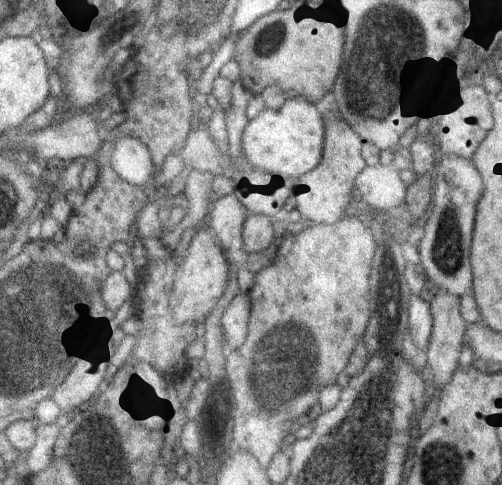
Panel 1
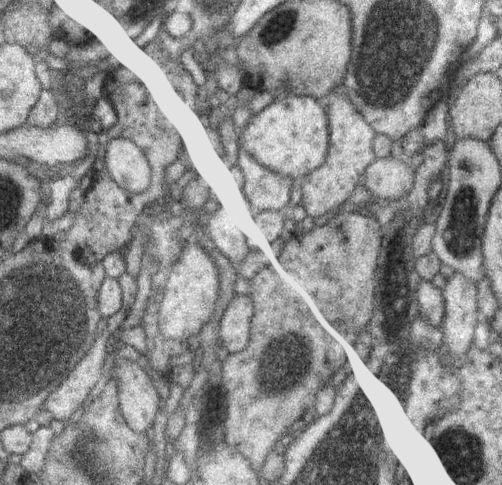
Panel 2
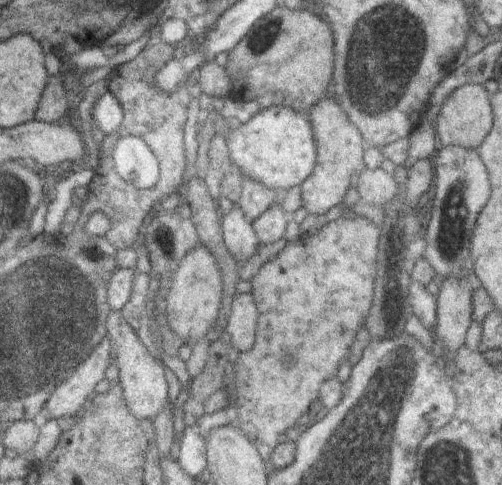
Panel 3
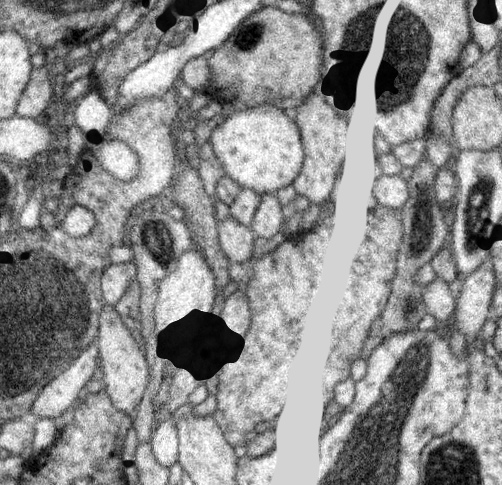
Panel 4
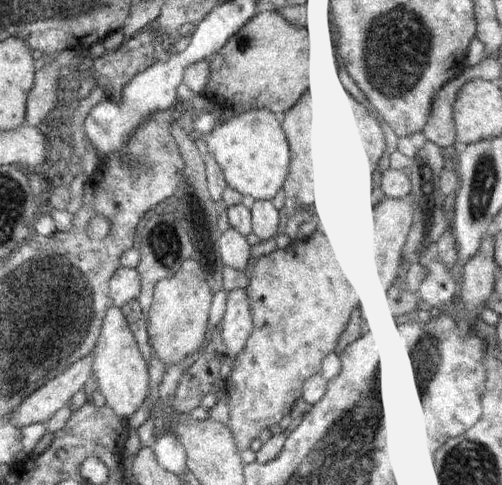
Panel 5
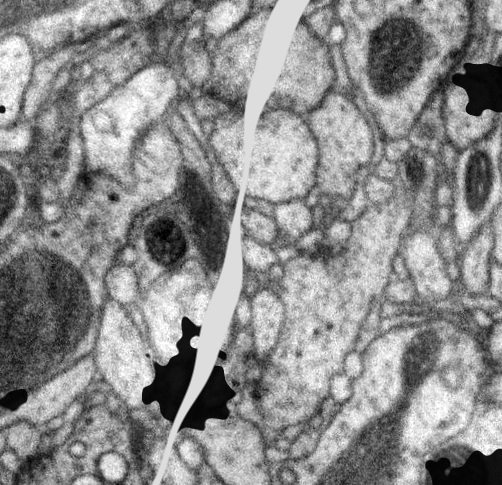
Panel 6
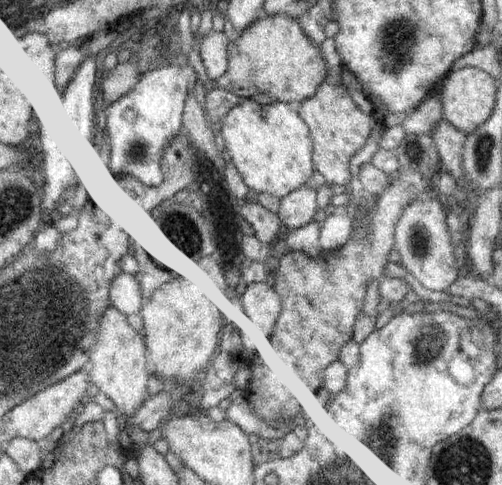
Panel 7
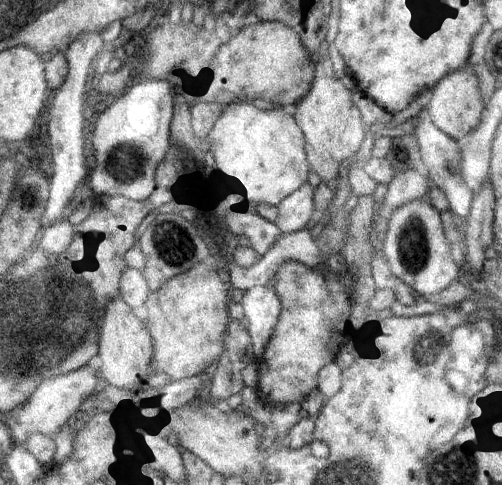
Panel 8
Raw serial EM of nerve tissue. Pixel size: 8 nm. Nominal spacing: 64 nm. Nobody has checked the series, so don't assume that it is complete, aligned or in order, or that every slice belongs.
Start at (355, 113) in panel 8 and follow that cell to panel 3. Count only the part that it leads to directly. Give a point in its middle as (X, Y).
(340, 145)

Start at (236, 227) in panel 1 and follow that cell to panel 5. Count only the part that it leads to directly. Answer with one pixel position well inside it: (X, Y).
(234, 247)

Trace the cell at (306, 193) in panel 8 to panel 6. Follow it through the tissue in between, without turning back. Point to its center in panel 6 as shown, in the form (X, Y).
(293, 218)

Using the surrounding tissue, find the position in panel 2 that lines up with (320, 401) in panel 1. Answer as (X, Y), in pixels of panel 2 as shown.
(315, 405)

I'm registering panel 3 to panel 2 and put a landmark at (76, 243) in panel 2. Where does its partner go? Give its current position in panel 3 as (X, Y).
(80, 239)

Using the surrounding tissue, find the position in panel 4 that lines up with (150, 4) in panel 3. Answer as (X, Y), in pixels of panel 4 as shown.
(134, 0)

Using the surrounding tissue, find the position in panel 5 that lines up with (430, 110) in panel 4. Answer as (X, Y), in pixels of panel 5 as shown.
(433, 105)

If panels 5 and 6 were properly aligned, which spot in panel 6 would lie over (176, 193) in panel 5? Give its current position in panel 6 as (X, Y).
(177, 192)

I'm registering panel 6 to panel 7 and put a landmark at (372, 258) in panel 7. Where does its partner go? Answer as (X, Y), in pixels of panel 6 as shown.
(375, 266)

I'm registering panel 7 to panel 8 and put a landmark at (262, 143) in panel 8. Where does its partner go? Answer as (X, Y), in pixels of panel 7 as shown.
(269, 137)

